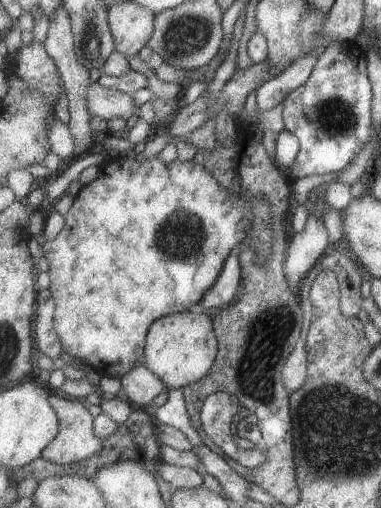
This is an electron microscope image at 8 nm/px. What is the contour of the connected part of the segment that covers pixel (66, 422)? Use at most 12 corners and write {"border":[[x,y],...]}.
{"border":[[50,396],[56,437],[42,459],[58,466],[102,450],[81,400]]}

